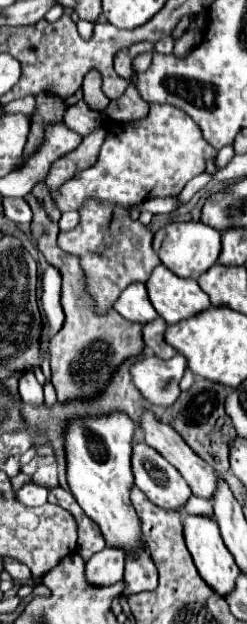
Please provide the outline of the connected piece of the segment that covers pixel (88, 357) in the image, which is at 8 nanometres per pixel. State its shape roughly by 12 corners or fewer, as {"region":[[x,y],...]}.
{"region":[[26,195],[32,235],[62,273],[64,327],[50,341],[58,401],[92,399],[144,353],[142,325],[96,315],[80,259]]}

